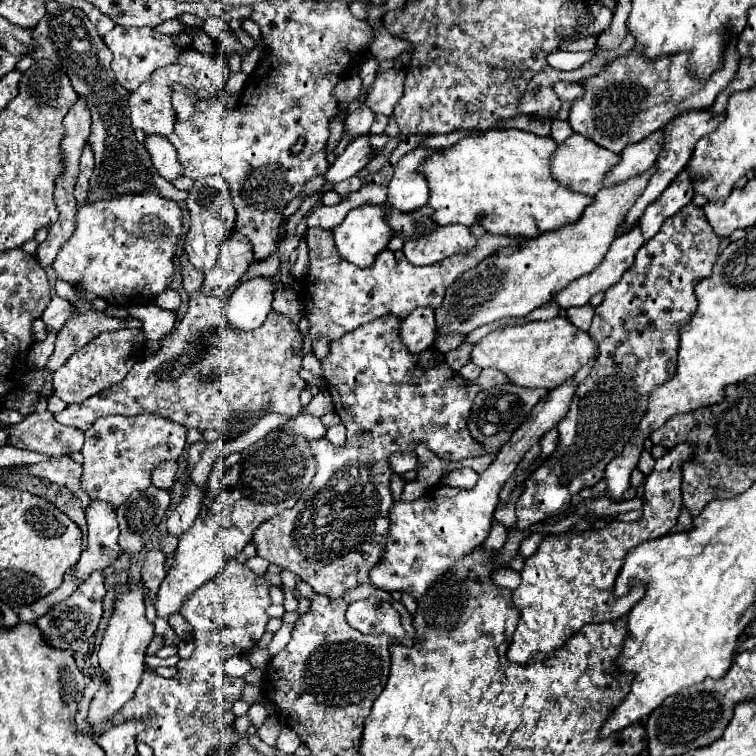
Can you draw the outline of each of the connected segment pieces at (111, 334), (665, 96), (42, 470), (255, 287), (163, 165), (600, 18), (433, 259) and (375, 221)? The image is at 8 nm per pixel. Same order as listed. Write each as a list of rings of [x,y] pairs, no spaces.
[[[120,329],[120,331],[104,331],[96,339],[92,339],[86,347],[76,351],[54,375],[54,395],[58,395],[64,403],[82,403],[88,397],[100,393],[106,387],[122,381],[132,365],[144,353],[146,335],[144,329]]]
[[[736,39],[730,41],[728,51],[724,51],[724,67],[704,83],[696,83],[688,75],[688,55],[684,53],[644,61],[632,49],[618,57],[606,71],[582,79],[586,93],[572,101],[568,123],[572,125],[574,133],[586,135],[612,153],[620,153],[628,143],[646,139],[686,111],[708,111],[716,99],[716,93],[722,91],[736,73],[740,55],[736,55],[734,47]]]
[[[50,457],[48,461],[42,461],[42,463],[36,463],[36,465],[22,465],[16,471],[28,473],[28,475],[34,475],[38,479],[46,479],[50,483],[56,483],[60,487],[70,489],[70,493],[74,497],[78,497],[84,507],[90,501],[90,497],[84,491],[80,491],[82,465],[74,463],[70,457]]]
[[[256,277],[240,283],[228,297],[226,317],[234,331],[258,329],[272,311],[274,279]]]
[[[146,135],[146,149],[152,157],[154,167],[166,181],[174,183],[178,177],[182,177],[182,167],[180,167],[180,161],[176,159],[176,149],[166,137]]]
[[[590,3],[590,11],[594,15],[594,23],[592,23],[592,27],[588,27],[588,29],[582,31],[584,37],[592,35],[592,33],[602,33],[612,23],[612,11],[606,9],[606,7],[602,7],[600,3]]]
[[[464,225],[436,227],[420,239],[404,241],[404,255],[412,265],[432,265],[450,255],[466,253],[476,245],[476,237]]]
[[[376,205],[352,209],[332,233],[340,255],[356,267],[370,267],[392,237],[384,207]]]

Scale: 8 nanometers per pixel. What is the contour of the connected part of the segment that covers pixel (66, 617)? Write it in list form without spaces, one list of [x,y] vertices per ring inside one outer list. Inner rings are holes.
[[[96,571],[64,603],[54,605],[44,617],[40,617],[36,621],[36,627],[42,631],[44,641],[54,649],[76,651],[82,645],[82,641],[88,641],[98,629],[98,623],[102,619],[102,597],[104,597],[104,593],[106,593],[106,589],[104,589],[102,571]]]

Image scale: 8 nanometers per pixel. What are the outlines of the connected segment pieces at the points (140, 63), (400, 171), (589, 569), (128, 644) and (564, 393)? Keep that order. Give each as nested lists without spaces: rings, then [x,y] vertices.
[[[116,25],[114,31],[104,35],[104,43],[108,45],[108,49],[114,55],[112,71],[116,75],[116,81],[120,85],[124,85],[128,91],[134,91],[136,87],[140,87],[140,83],[148,81],[150,75],[156,69],[160,69],[164,65],[178,63],[178,57],[184,51],[182,47],[176,45],[174,35],[156,33],[152,27],[122,27],[122,25]]]
[[[414,149],[396,163],[392,183],[388,185],[390,207],[402,213],[410,213],[426,205],[430,189],[428,189],[426,179],[416,171],[416,167],[430,151],[432,149]]]
[[[682,443],[674,449],[668,449],[656,461],[644,483],[644,513],[638,521],[612,521],[600,531],[584,531],[578,535],[548,535],[540,543],[538,551],[526,559],[520,571],[522,583],[512,591],[512,603],[520,611],[520,621],[506,653],[512,663],[524,665],[538,653],[554,653],[584,625],[620,619],[642,599],[644,589],[640,583],[634,583],[634,589],[626,597],[614,597],[614,581],[630,549],[648,539],[664,537],[676,525],[682,509],[682,463],[692,455],[692,451],[692,445]]]
[[[134,583],[134,585],[136,587],[132,587],[132,591],[128,595],[124,595],[122,599],[116,601],[114,613],[108,621],[108,627],[104,631],[104,637],[102,637],[102,643],[98,649],[98,661],[100,661],[100,667],[106,671],[108,681],[94,695],[94,701],[90,705],[90,715],[88,715],[90,725],[108,723],[112,719],[112,715],[116,715],[116,711],[120,711],[120,707],[124,707],[124,703],[132,699],[132,695],[136,693],[136,687],[144,675],[144,669],[146,669],[146,663],[144,663],[146,647],[148,647],[150,639],[154,637],[154,625],[148,623],[148,619],[144,615],[144,597],[142,597],[140,583]]]
[[[568,379],[562,383],[562,387],[550,389],[546,397],[540,399],[540,403],[534,407],[530,417],[518,427],[516,435],[506,443],[506,447],[502,447],[492,465],[484,473],[480,473],[478,483],[472,489],[442,485],[436,487],[436,493],[424,495],[416,501],[394,503],[388,515],[388,541],[384,545],[380,563],[376,565],[376,569],[370,571],[370,583],[390,593],[400,591],[410,593],[414,599],[420,599],[420,595],[426,595],[428,587],[432,587],[442,575],[446,575],[462,557],[480,547],[490,533],[492,513],[500,501],[500,489],[512,477],[526,451],[538,443],[544,431],[554,429],[566,417],[576,387],[578,383],[574,379]]]

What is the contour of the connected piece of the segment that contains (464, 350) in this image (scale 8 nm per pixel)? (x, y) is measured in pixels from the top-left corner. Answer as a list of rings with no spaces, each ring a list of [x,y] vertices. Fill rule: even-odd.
[[[460,345],[458,349],[454,349],[454,351],[448,351],[448,353],[446,353],[448,367],[452,367],[454,371],[458,371],[460,367],[464,367],[464,365],[468,363],[470,351],[472,351],[472,345]]]

